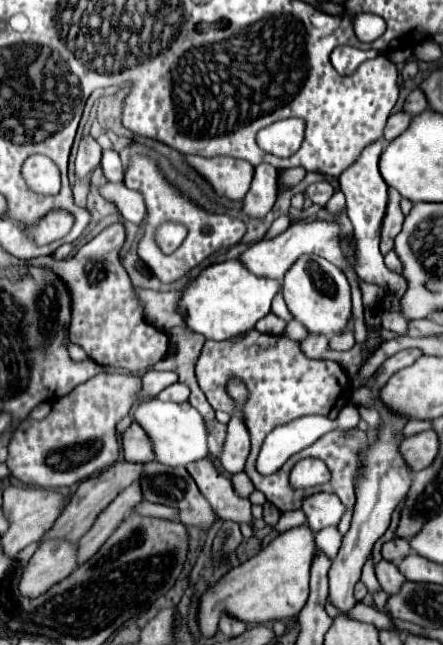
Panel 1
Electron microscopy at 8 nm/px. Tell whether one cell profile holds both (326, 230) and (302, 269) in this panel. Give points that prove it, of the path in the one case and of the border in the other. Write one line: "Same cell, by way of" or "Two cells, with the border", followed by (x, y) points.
Two cells, with the border (282, 281), (285, 274), (288, 274), (291, 266), (300, 257), (304, 257), (304, 255), (317, 255), (337, 266), (345, 274), (351, 287), (351, 295)

